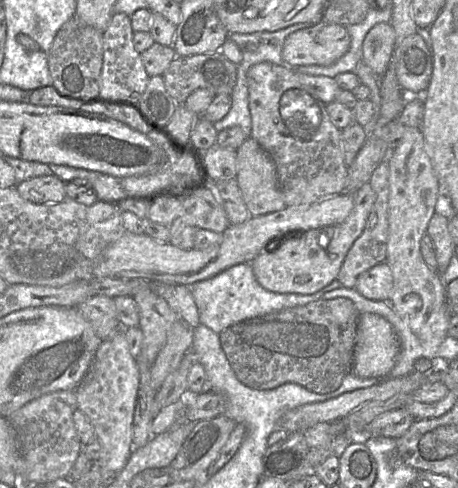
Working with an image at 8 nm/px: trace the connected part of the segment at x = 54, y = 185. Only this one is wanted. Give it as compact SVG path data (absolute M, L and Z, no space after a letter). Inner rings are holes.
M56 175L37 176L16 185L19 195L32 203L59 203L66 198L65 182Z

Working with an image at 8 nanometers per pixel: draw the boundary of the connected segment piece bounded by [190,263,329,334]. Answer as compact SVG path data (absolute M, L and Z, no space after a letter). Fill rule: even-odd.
M241 263L224 270L216 276L196 282L190 286L190 291L196 303L199 320L213 332L219 334L224 329L238 322L278 312L287 308L304 306L320 300L328 292L329 285L315 294L282 294L264 289L256 280L251 264Z

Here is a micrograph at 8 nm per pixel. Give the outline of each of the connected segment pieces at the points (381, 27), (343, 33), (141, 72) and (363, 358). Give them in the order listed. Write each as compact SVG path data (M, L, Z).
M388 22L373 26L362 45L362 60L377 75L382 76L391 62L395 48L395 31Z
M321 21L287 36L281 55L283 62L291 68L329 66L341 58L349 46L350 35L345 26Z
M114 13L107 29L103 32L103 64L99 91L103 97L139 102L147 87L149 75L144 68L140 53L134 48L133 34L130 17L125 13Z
M362 313L357 324L351 372L362 378L387 378L400 352L393 326L382 316Z

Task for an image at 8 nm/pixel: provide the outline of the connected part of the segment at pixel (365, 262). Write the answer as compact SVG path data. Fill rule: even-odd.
M382 161L373 171L369 181L375 192L375 201L369 213L362 234L355 240L341 266L337 279L344 288L355 288L359 275L377 264L386 262L389 235L388 200L389 200L389 164Z

